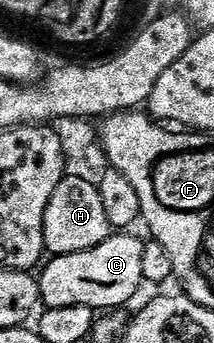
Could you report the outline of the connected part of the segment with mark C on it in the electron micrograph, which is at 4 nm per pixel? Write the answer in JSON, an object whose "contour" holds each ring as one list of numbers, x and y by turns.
{"contour":[[114,232,111,233,109,238,105,238,103,242,96,244,96,248,91,250,76,252,75,254,59,254,51,257,49,259,51,262,48,263,49,261,47,261,41,267,41,270,43,269,42,274,40,273,38,278,38,287,42,297,41,305,48,310,84,304,96,312,117,311,122,308,125,302,130,302,137,296,138,289,143,289,144,283,140,267,145,247,146,242,143,239,138,239,134,232]]}

